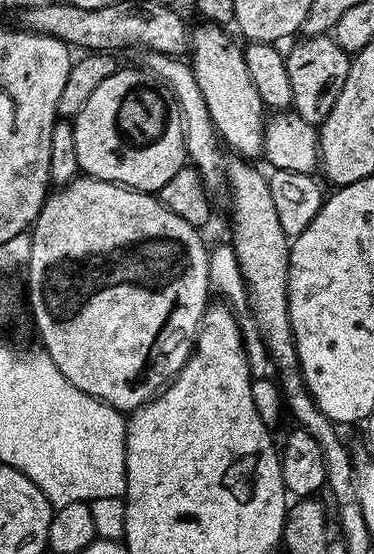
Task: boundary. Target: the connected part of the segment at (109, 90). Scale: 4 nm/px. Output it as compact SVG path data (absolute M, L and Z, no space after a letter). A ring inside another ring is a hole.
M116 68L115 73L109 75L109 79L105 79L101 83L101 87L97 87L97 91L93 91L93 95L89 95L89 103L85 103L85 107L81 107L81 111L73 118L73 124L75 126L75 142L77 143L77 163L80 170L88 177L96 177L102 181L112 181L118 185L126 185L129 189L140 189L142 193L158 194L159 189L165 187L165 183L169 183L169 179L173 179L173 175L177 175L177 171L181 171L185 167L187 148L183 142L183 116L179 110L179 105L176 103L175 96L171 94L170 89L156 80L152 74L147 72L146 68Z

